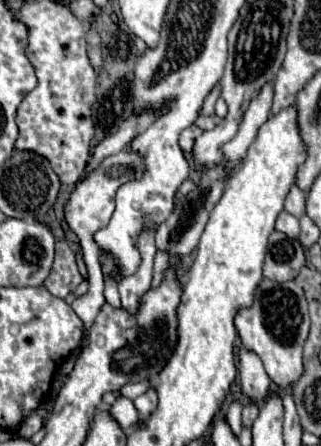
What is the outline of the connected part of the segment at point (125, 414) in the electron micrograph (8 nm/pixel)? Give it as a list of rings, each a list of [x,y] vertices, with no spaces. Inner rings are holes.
[[[122,395],[116,397],[116,401],[108,407],[108,411],[118,421],[118,425],[122,425],[122,429],[128,429],[140,421],[140,415],[138,415],[138,409],[134,407],[134,403]]]

